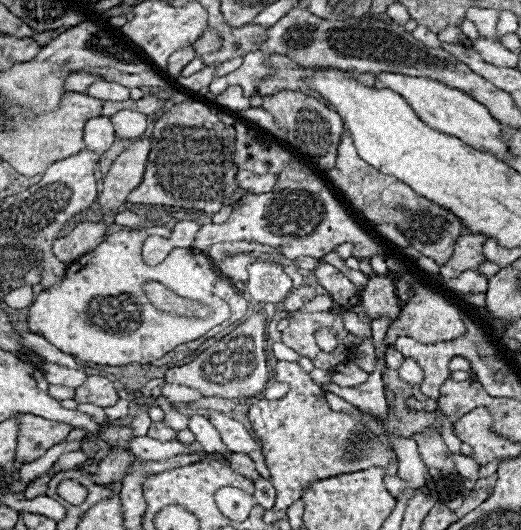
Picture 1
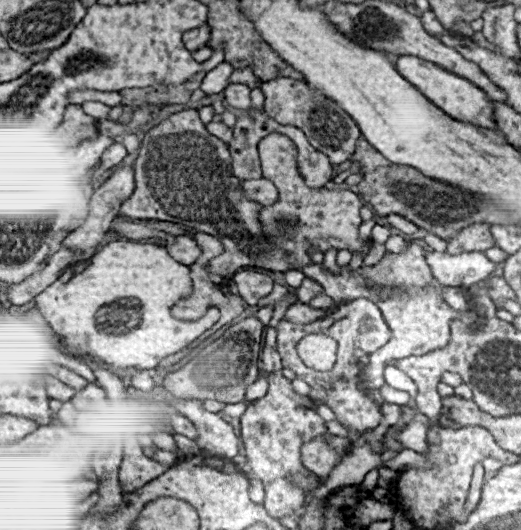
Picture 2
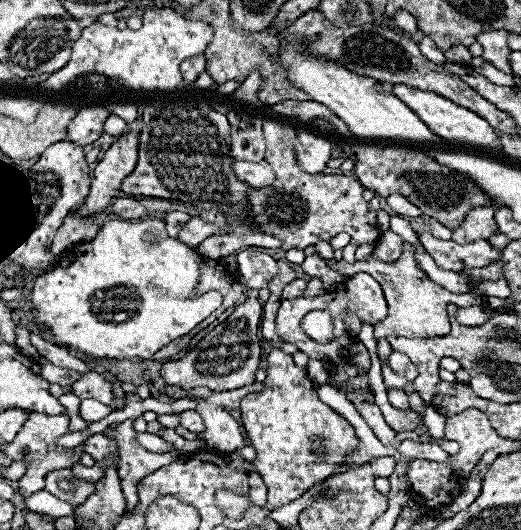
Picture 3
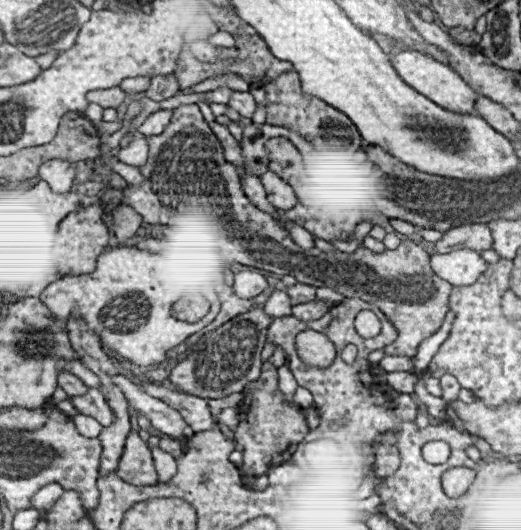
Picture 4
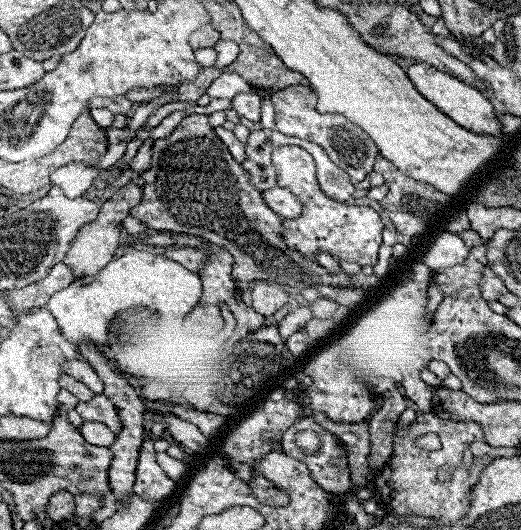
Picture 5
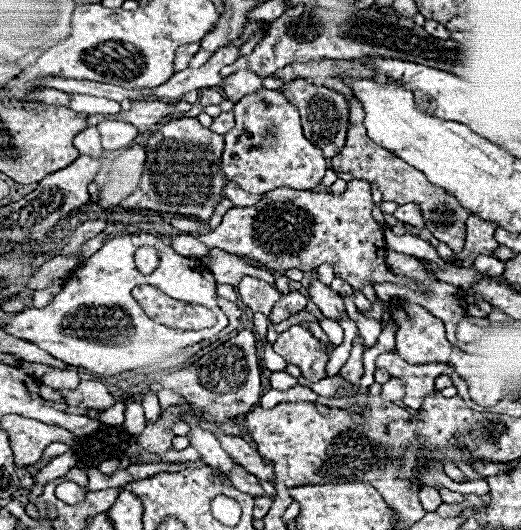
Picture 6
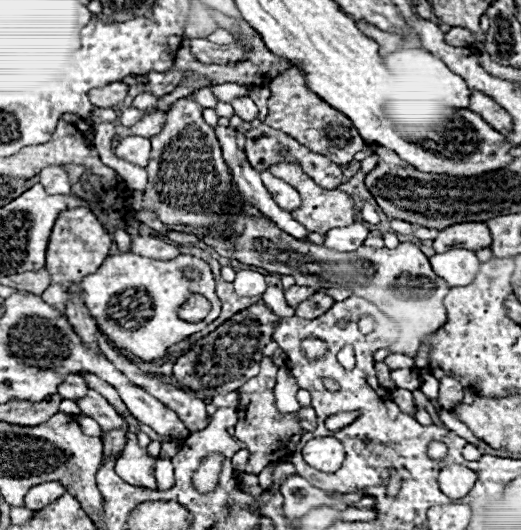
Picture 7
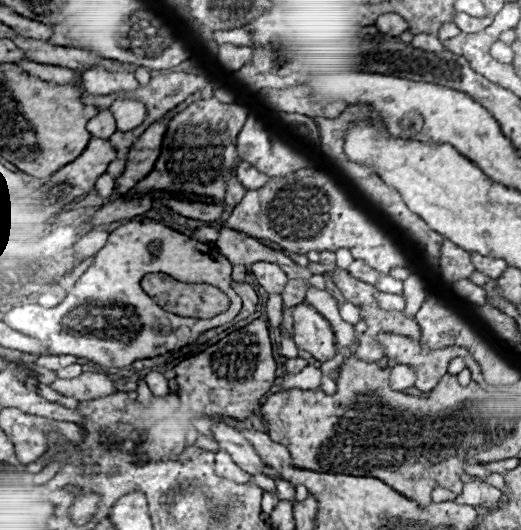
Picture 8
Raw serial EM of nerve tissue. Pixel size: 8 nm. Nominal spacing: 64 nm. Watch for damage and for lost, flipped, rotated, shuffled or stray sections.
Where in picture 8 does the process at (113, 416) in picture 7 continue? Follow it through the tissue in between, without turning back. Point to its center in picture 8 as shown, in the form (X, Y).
(89, 386)

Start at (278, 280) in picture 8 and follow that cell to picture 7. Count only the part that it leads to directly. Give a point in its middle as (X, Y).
(248, 284)

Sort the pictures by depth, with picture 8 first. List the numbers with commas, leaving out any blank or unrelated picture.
8, 6, 1, 3, 2, 5, 4, 7

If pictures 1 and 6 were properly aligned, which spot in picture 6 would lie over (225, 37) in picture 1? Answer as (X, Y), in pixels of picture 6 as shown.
(232, 28)

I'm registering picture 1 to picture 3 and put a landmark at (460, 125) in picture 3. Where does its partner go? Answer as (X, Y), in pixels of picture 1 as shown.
(454, 109)

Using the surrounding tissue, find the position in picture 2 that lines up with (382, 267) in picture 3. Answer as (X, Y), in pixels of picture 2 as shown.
(381, 287)

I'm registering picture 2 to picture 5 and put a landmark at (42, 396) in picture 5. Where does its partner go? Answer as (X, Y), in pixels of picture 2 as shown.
(36, 391)

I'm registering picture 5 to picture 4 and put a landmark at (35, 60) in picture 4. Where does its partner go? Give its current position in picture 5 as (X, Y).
(41, 65)

